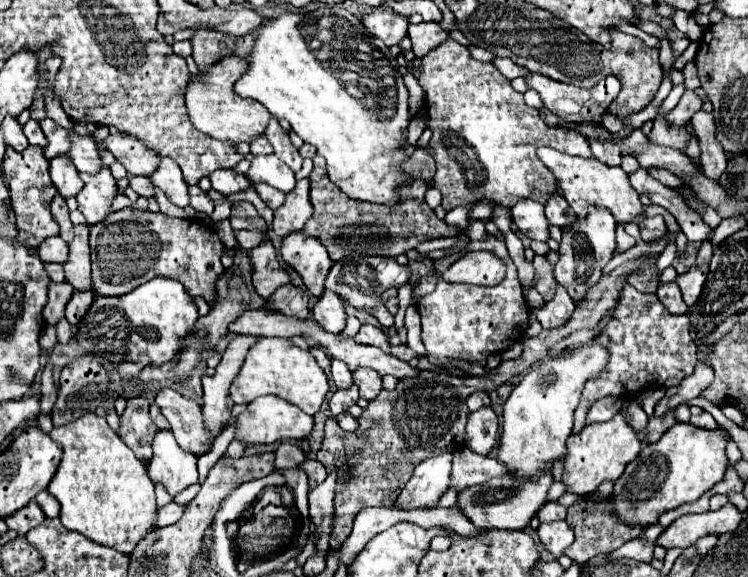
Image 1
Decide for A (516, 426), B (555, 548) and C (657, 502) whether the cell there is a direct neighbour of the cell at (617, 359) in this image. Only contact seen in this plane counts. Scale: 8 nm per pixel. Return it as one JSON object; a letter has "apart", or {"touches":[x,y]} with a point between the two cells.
{"A":{"touches":[587,380]},"B":"apart","C":"apart"}

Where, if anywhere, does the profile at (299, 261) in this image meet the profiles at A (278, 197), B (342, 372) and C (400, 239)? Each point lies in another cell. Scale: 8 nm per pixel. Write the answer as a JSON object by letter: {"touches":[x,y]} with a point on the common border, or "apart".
{"A":"apart","B":"apart","C":{"touches":[319,242]}}

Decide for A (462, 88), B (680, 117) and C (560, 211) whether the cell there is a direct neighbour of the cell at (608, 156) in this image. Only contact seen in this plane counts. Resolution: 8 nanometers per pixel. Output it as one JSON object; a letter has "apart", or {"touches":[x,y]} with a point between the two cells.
{"A":{"touches":[590,148]},"B":"apart","C":"apart"}

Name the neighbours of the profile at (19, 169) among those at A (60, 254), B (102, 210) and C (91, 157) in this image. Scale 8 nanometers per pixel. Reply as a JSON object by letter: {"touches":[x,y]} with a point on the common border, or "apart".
{"A":{"touches":[45,239]},"B":"apart","C":"apart"}

